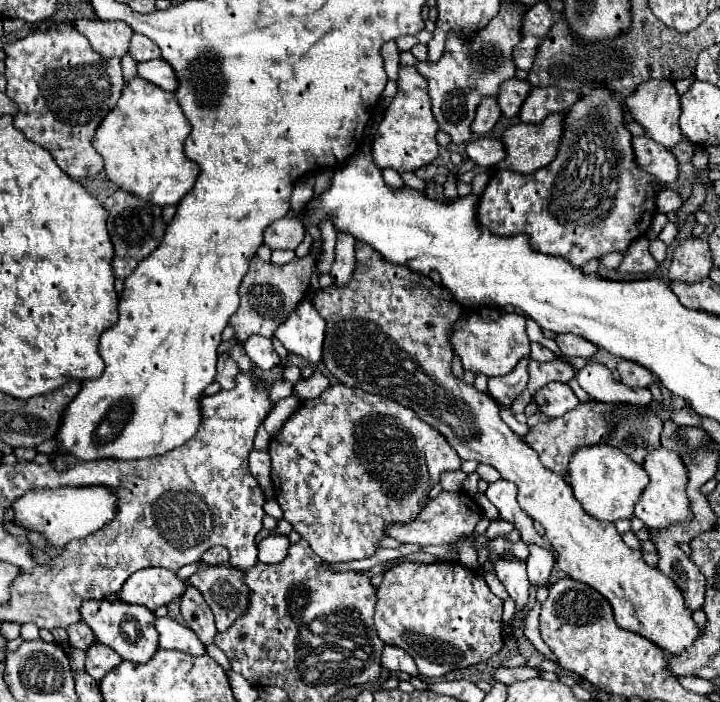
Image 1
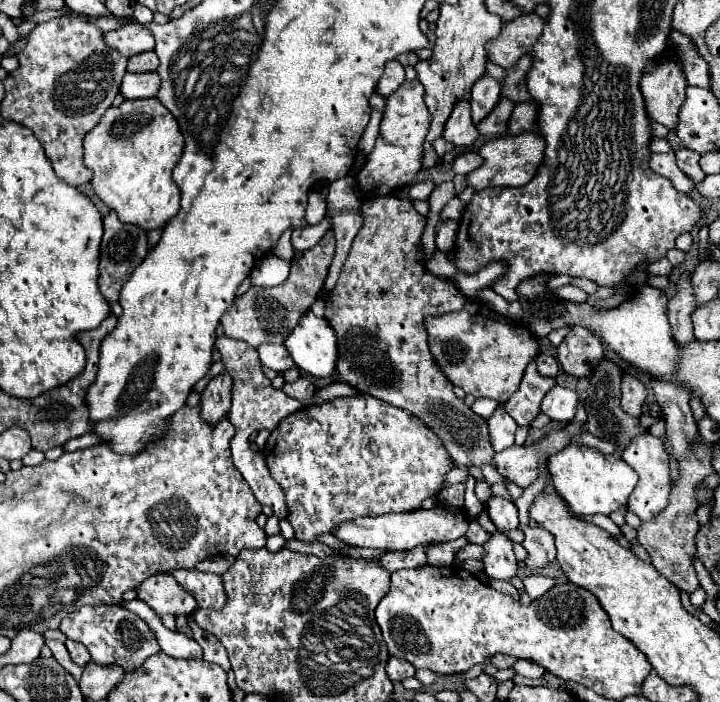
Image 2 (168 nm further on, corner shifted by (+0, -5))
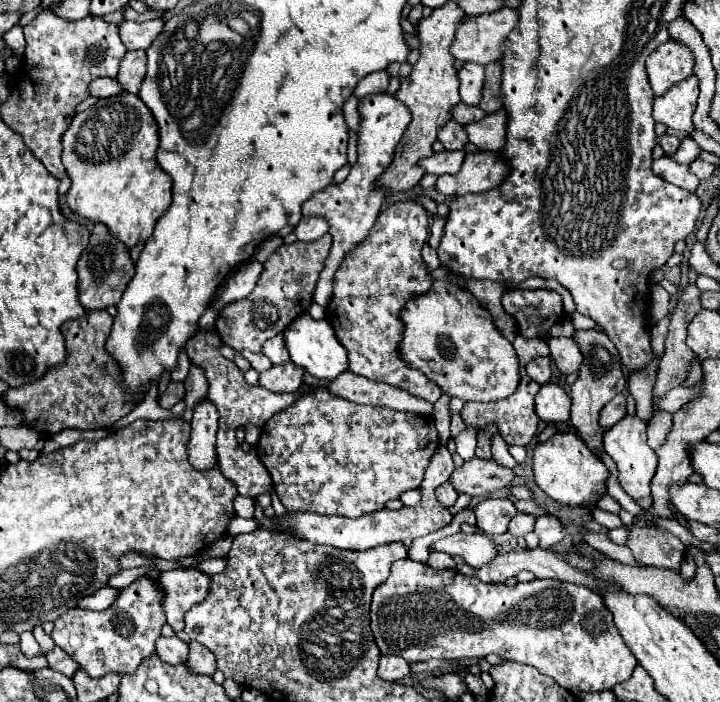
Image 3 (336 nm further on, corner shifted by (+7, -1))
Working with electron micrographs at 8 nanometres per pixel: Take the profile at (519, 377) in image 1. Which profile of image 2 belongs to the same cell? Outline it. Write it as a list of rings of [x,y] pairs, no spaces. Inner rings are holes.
[[[498,405],[494,415],[488,419],[488,431],[490,431],[492,449],[498,453],[498,451],[504,451],[504,449],[512,447],[516,429],[518,429],[516,421],[510,415],[506,415],[502,405]]]

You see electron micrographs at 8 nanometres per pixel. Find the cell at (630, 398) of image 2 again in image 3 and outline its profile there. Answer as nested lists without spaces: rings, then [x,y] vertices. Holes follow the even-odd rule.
[[[623,393],[615,395],[601,411],[601,425],[607,429],[607,427],[613,427],[617,421],[621,421],[627,413],[627,397]]]

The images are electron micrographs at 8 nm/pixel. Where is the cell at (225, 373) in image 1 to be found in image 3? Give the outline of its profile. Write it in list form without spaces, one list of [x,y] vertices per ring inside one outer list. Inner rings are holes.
[[[209,397],[201,399],[193,409],[191,441],[189,441],[189,461],[199,471],[211,469],[217,463],[217,453],[215,453],[217,421],[219,413],[209,401]]]

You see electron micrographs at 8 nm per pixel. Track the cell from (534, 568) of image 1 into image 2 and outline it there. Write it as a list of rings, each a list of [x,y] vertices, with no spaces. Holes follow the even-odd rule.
[[[526,527],[524,529],[524,547],[528,551],[526,565],[536,571],[540,567],[546,567],[550,561],[556,561],[556,549],[554,549],[554,537],[544,527]]]

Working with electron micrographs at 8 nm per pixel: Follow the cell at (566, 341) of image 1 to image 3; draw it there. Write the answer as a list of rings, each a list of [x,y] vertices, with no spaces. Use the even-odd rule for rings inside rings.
[[[555,337],[555,339],[549,339],[547,345],[551,351],[551,359],[555,361],[555,365],[561,373],[569,375],[569,373],[579,371],[583,355],[573,337]]]

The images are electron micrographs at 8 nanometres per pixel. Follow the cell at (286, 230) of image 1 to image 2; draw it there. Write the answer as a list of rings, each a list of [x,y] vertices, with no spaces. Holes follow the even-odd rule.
[[[322,219],[318,225],[306,225],[306,227],[298,227],[292,231],[292,245],[298,251],[306,251],[312,249],[322,237],[324,233],[330,229],[330,221]]]

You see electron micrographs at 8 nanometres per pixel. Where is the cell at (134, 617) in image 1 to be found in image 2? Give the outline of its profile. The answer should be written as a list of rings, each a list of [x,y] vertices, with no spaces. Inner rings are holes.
[[[80,607],[72,615],[66,615],[60,623],[60,631],[76,641],[82,643],[92,661],[102,665],[102,667],[112,667],[118,665],[124,671],[134,671],[138,669],[148,657],[160,653],[156,635],[150,631],[146,621],[142,621],[138,615],[132,615],[130,611],[124,611],[124,607]]]

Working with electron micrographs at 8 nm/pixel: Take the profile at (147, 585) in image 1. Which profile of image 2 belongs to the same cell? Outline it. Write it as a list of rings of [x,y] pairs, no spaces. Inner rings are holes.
[[[152,575],[138,587],[138,597],[148,603],[158,615],[190,615],[198,603],[196,599],[172,577],[172,575]]]

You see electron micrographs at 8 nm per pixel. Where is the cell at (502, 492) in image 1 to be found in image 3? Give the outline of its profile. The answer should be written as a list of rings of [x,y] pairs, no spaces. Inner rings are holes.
[[[493,497],[485,499],[475,507],[477,527],[487,535],[501,535],[507,531],[509,521],[515,517],[517,509],[511,499]]]

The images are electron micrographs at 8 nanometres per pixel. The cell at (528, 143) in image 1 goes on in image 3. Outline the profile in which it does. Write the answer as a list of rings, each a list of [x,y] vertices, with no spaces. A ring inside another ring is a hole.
[[[477,151],[467,155],[461,171],[455,175],[441,175],[435,183],[437,191],[445,195],[467,195],[495,189],[507,179],[511,167],[499,151]]]

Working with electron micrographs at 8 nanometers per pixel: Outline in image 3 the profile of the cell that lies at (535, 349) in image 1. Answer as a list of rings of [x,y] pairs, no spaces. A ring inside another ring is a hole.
[[[535,357],[527,367],[527,373],[533,381],[537,381],[539,385],[545,385],[551,377],[551,361],[549,357]]]

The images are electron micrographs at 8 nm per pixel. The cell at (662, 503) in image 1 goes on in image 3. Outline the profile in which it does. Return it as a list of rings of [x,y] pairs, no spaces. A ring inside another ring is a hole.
[[[625,415],[619,423],[615,423],[609,431],[605,431],[603,447],[609,453],[609,457],[617,463],[619,469],[619,483],[627,495],[631,495],[635,501],[651,495],[651,479],[657,471],[657,455],[647,445],[647,431],[645,421],[641,421],[637,415]]]

